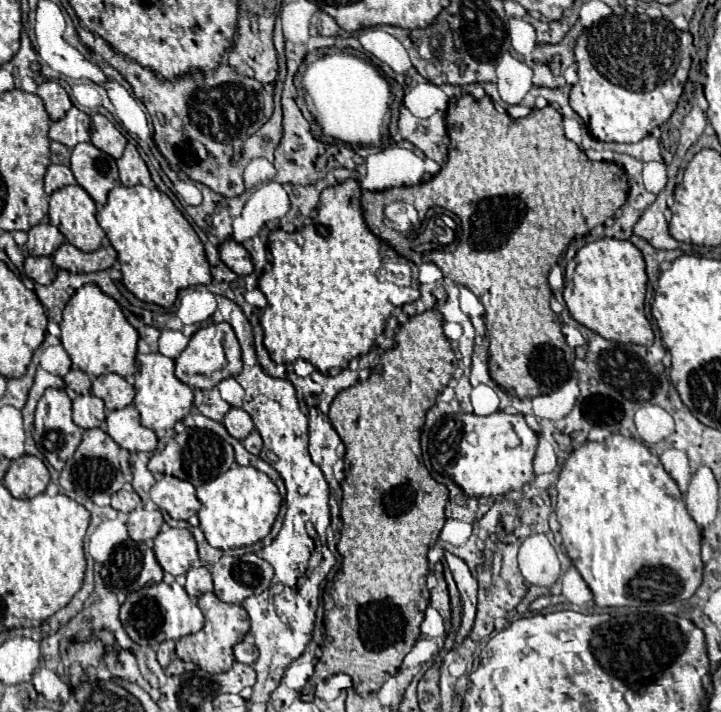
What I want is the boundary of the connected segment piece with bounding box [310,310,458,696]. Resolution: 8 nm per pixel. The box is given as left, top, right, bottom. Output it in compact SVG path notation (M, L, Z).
M426 310L412 316L400 326L394 346L380 354L378 364L372 368L366 382L344 388L330 404L328 418L346 446L344 454L344 498L342 498L342 532L336 544L342 554L342 574L336 576L324 594L324 628L326 638L322 656L317 660L310 683L325 680L330 674L344 672L352 678L360 696L378 692L382 684L396 674L404 656L412 650L414 640L420 636L420 622L424 610L420 600L430 600L426 586L428 576L428 550L434 546L446 522L445 506L448 488L438 484L420 456L420 434L426 412L436 404L438 394L448 386L458 358L442 332L442 316L436 310Z

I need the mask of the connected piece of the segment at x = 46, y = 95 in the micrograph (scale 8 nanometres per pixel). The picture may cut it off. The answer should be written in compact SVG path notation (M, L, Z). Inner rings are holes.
M56 80L42 82L38 86L38 96L44 100L50 120L60 120L72 108L72 102L70 102L66 90Z

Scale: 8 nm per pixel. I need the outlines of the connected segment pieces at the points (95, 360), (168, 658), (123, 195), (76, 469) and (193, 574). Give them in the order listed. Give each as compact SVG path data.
M84 284L66 304L62 328L62 346L68 352L72 364L88 374L100 376L108 372L116 372L120 376L136 374L136 342L138 332L126 320L120 304L104 294L96 284Z
M166 640L166 642L160 642L158 648L156 648L156 654L158 654L158 662L162 668L166 668L174 658L176 658L176 652L174 652L174 642L172 640Z
M116 186L96 218L118 252L122 282L136 298L170 308L180 290L210 284L210 264L198 234L176 204L158 188Z
M92 428L92 430L84 430L80 446L76 448L74 456L66 462L66 470L70 472L70 480L76 492L80 492L82 496L90 498L94 492L116 494L118 490L124 488L126 482L132 480L128 458L130 458L130 452L120 448L104 430Z
M200 566L200 568L190 568L186 574L186 592L190 598L198 598L204 592L212 592L212 574L208 572L208 568Z

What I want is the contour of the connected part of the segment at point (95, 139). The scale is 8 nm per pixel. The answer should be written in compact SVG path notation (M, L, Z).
M102 114L92 116L92 144L102 152L110 154L112 158L120 158L126 148L126 138L120 130Z

